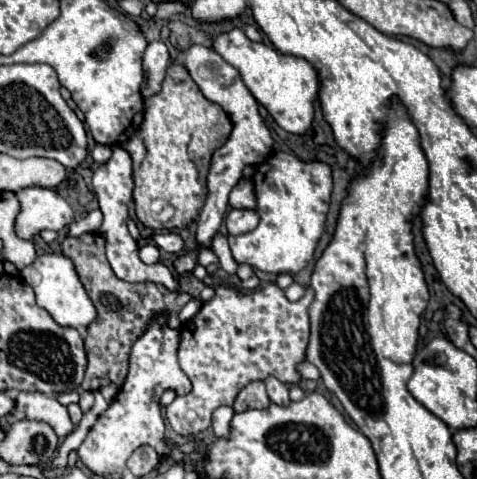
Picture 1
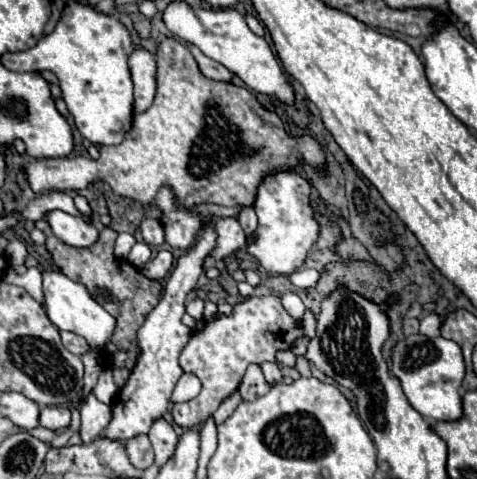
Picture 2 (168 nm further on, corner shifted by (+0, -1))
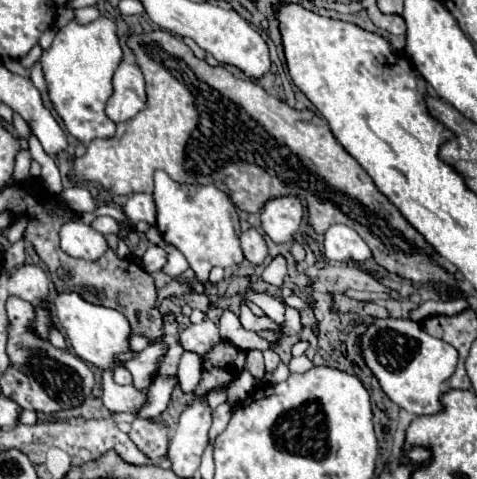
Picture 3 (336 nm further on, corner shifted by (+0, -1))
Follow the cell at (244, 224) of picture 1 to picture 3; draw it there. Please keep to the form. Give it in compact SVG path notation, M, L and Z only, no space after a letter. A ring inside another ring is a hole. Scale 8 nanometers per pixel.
M155 172L155 192L153 200L157 204L157 228L163 240L175 246L191 264L199 282L207 282L209 270L215 266L229 268L243 262L243 252L239 246L241 226L235 206L213 206L213 194L223 194L217 186L207 184L179 184L171 180L165 172Z

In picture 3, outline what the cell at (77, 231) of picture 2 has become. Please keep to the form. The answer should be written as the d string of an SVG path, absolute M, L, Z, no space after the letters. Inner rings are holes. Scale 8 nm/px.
M71 220L61 228L61 250L73 258L97 260L107 248L109 246L103 234L83 222Z

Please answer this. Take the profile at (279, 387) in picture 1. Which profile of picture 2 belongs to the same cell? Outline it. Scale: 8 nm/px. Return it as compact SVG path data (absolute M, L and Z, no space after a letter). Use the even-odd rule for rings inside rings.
M263 362L263 364L261 364L261 370L263 370L263 374L265 374L265 380L267 380L271 386L283 382L283 376L281 376L281 370L279 370L277 364Z

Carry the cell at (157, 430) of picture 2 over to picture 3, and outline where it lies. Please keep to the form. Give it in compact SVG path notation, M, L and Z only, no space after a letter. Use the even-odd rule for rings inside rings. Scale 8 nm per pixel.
M177 376L173 378L155 378L153 386L149 388L147 392L147 404L139 410L139 416L141 418L147 418L147 420L157 420L161 416L161 412L167 408L169 404L169 398L171 398L171 390L175 388L177 384Z

